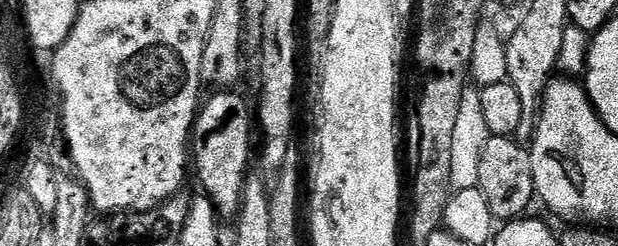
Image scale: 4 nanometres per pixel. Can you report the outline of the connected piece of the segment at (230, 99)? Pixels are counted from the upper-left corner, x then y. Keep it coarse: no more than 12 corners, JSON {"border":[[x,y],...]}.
{"border":[[215,90],[192,123],[194,167],[226,221],[250,171],[252,107]]}

